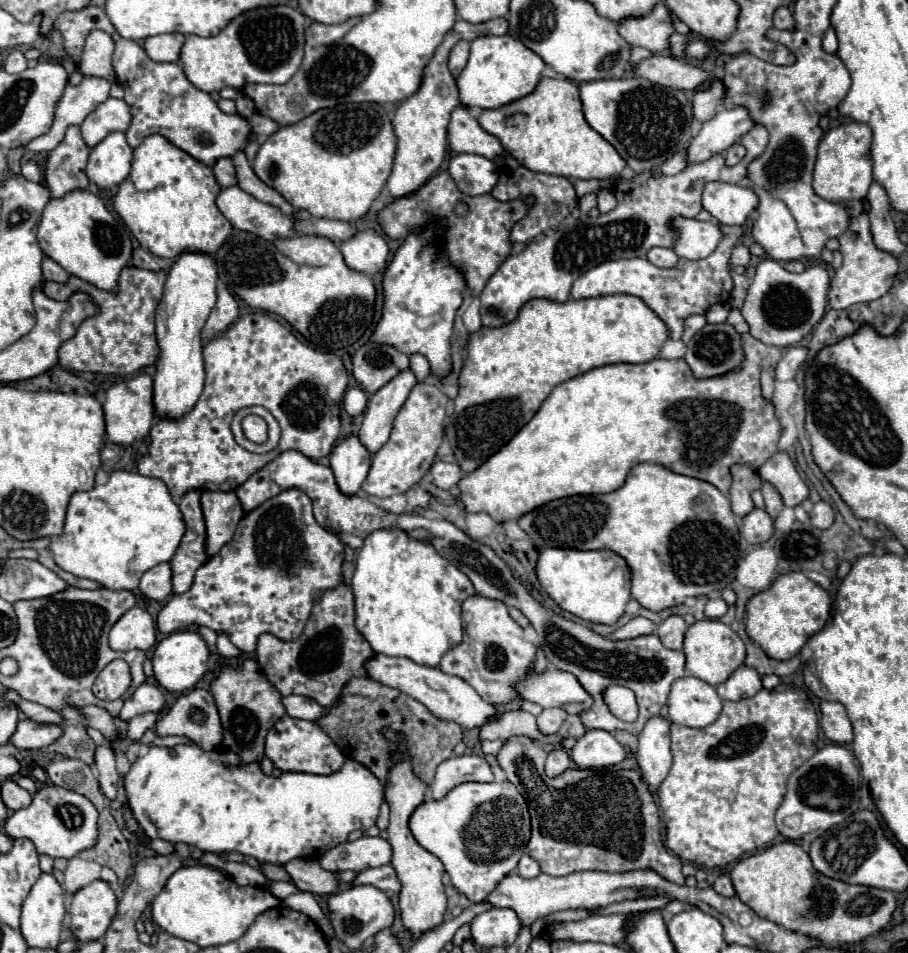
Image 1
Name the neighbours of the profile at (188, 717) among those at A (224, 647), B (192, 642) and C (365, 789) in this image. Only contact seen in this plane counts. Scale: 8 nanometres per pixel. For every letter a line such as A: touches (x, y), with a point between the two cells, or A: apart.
A: apart
B: touches (186, 690)
C: touches (206, 749)

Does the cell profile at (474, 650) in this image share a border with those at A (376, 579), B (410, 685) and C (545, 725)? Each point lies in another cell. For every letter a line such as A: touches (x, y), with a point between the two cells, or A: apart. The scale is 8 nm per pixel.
A: touches (462, 630)
B: touches (467, 683)
C: apart

